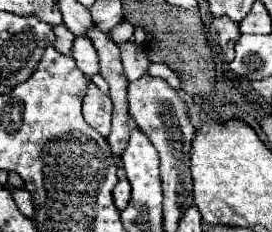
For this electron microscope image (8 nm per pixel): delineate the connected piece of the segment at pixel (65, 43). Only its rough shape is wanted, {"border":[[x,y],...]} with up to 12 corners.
{"border":[[65,24],[53,28],[57,42],[53,44],[61,54],[71,54],[73,34]]}

